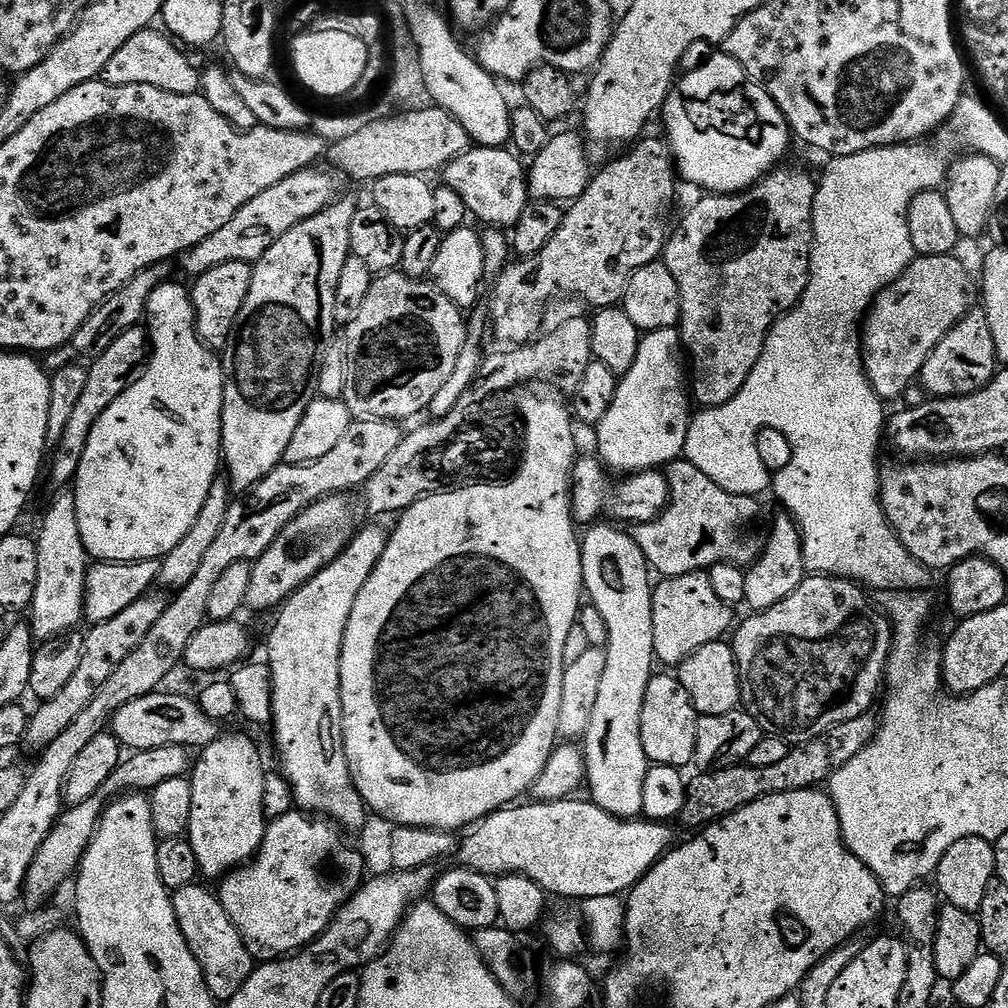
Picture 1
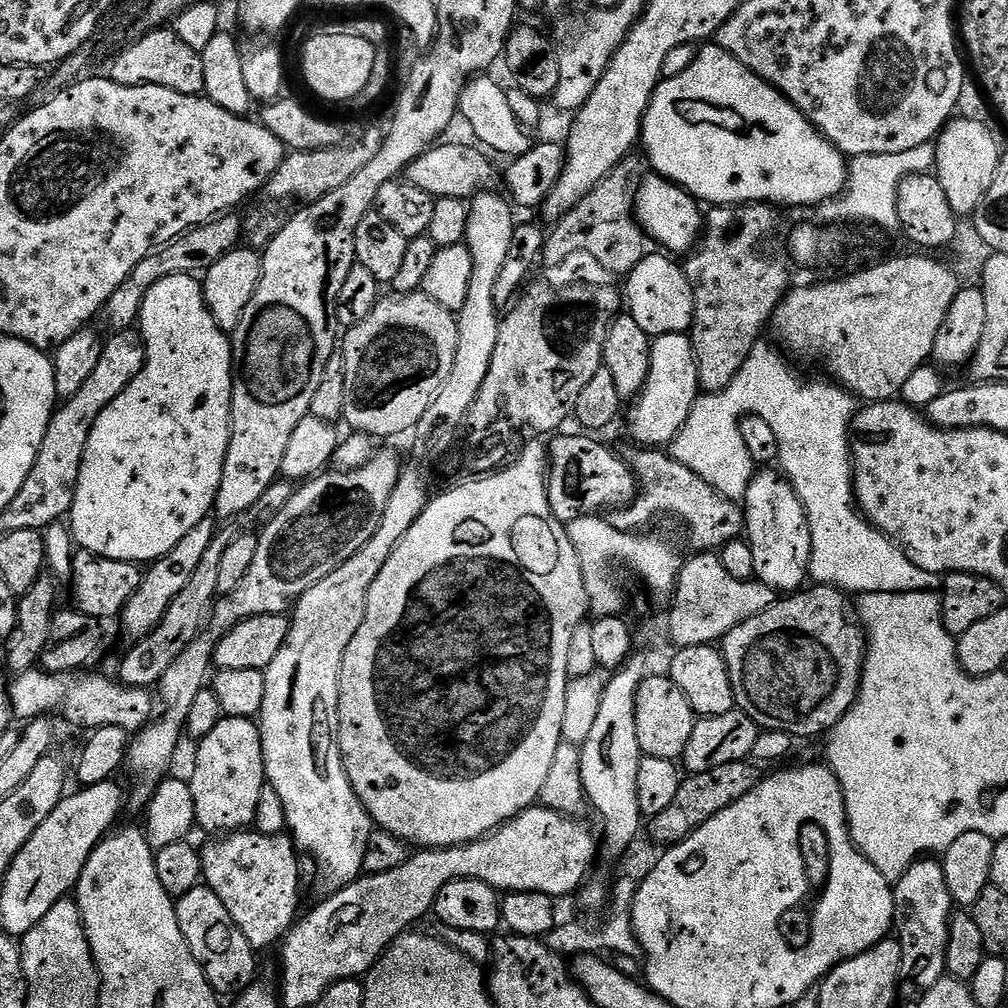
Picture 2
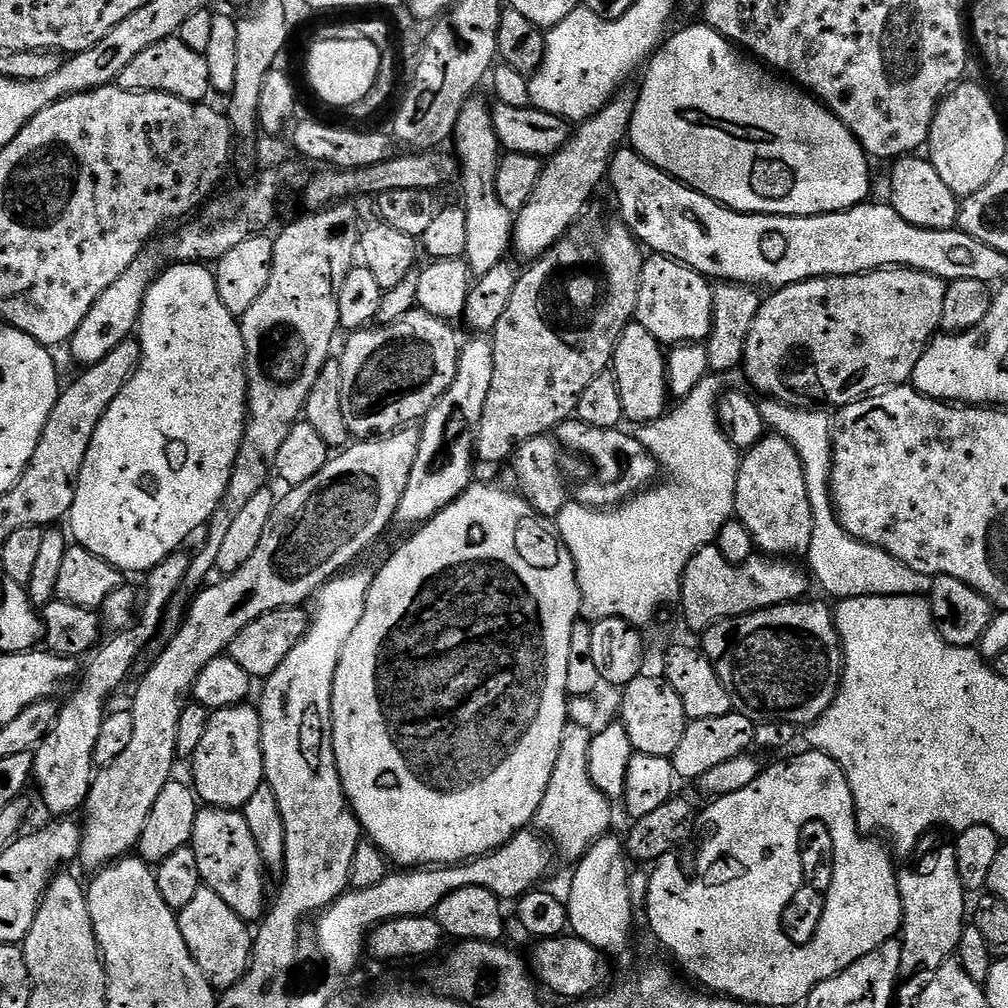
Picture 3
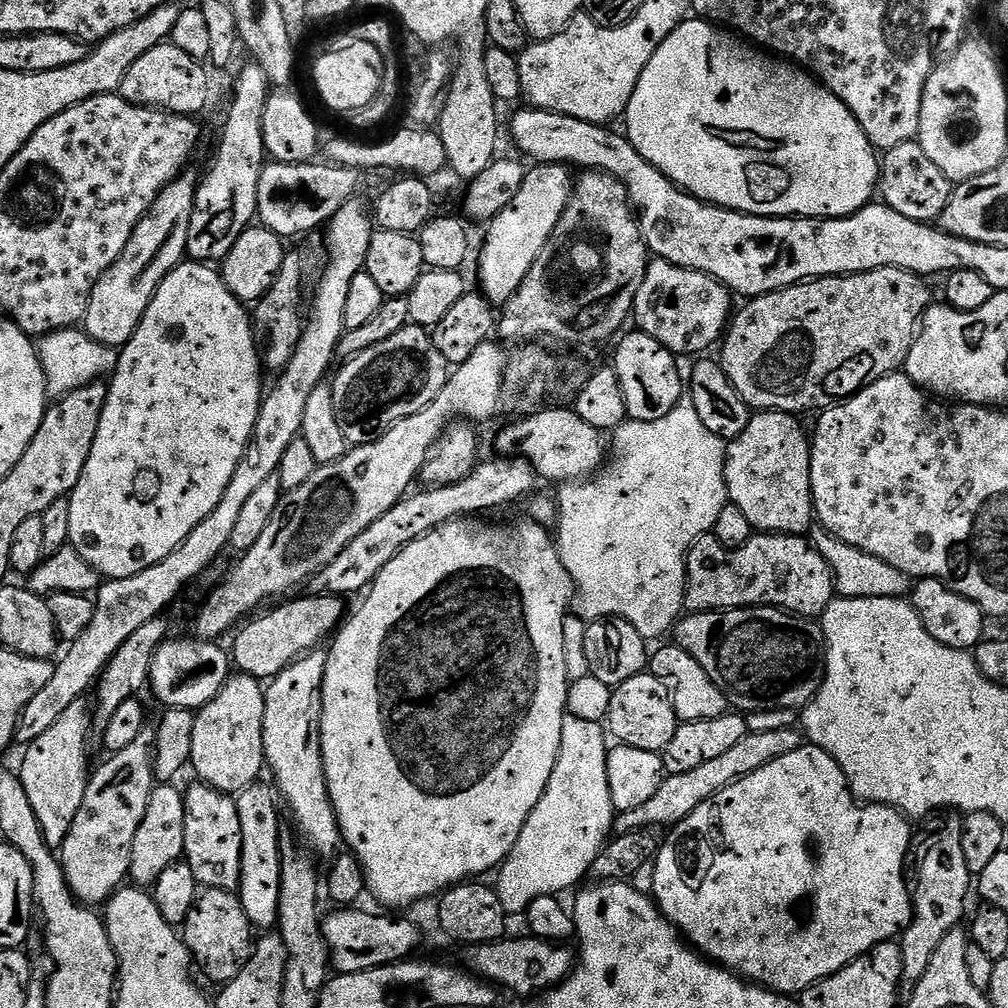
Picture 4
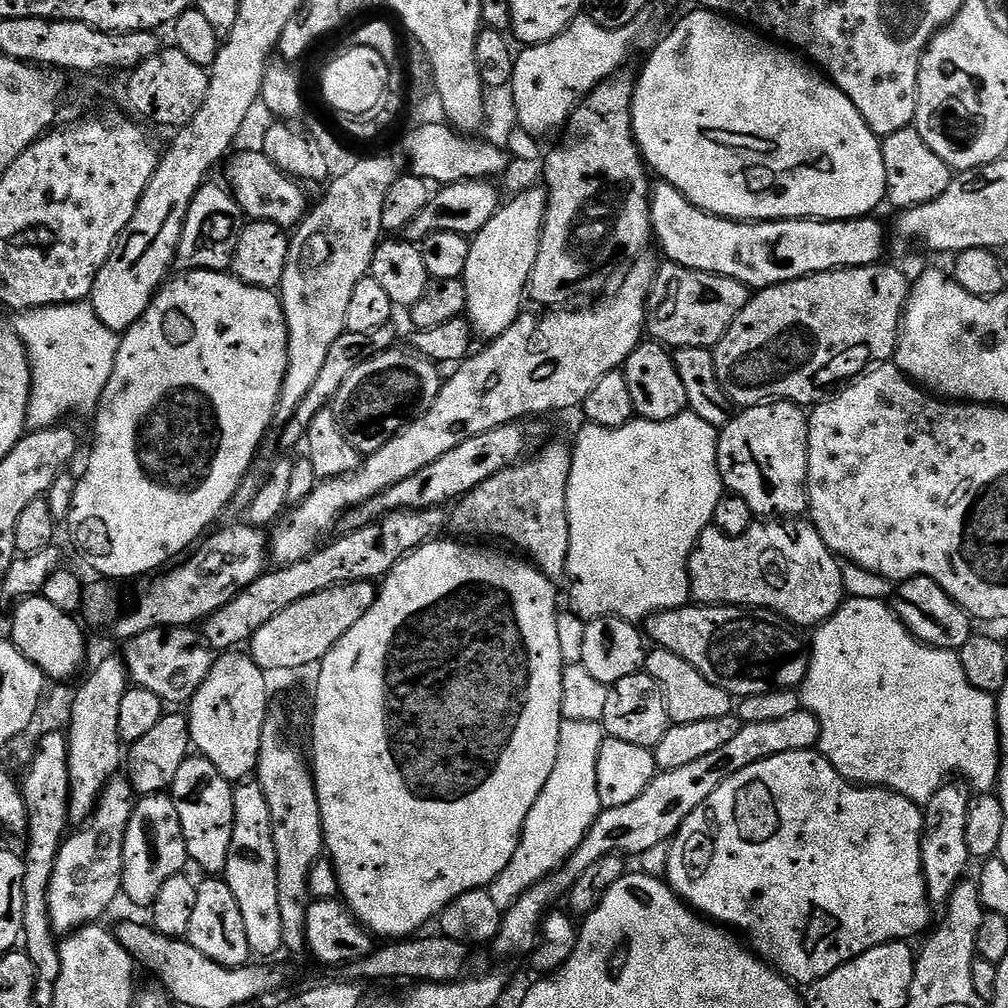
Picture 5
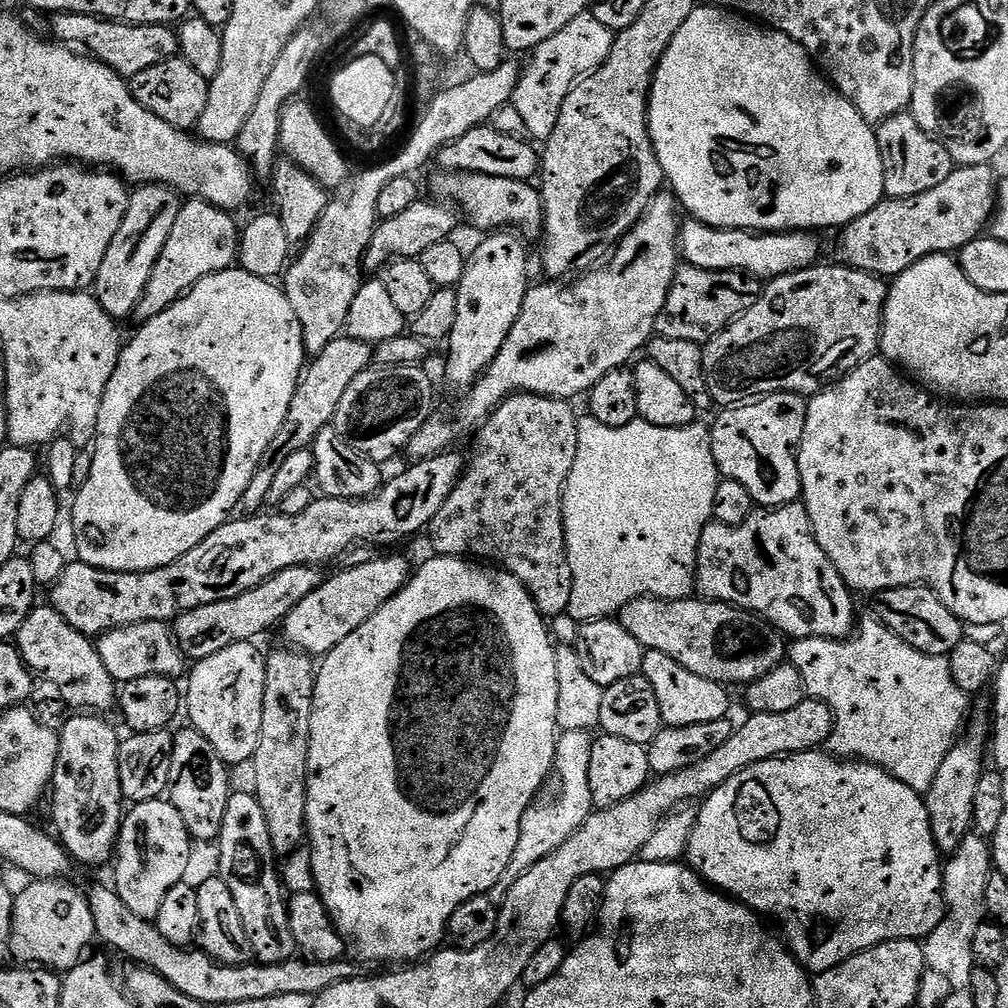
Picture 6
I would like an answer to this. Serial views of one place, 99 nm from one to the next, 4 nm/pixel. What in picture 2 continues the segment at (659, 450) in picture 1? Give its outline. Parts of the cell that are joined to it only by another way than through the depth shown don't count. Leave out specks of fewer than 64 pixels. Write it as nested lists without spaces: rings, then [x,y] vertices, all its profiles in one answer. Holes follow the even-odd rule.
[[[679,332],[655,337],[652,340],[650,372],[646,384],[629,407],[633,408],[626,412],[628,428],[636,439],[633,441],[640,446],[671,445],[672,439],[682,430],[686,418],[690,418],[690,410],[701,392],[691,335]]]

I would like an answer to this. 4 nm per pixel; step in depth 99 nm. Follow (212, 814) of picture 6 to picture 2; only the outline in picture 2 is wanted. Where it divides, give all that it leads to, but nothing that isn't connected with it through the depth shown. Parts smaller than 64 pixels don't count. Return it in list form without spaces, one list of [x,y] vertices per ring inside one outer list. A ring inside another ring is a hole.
[[[241,830],[212,838],[208,845],[203,845],[200,857],[202,858],[202,880],[218,898],[222,898],[222,906],[226,906],[230,918],[238,925],[238,930],[246,934],[246,942],[250,942],[253,950],[272,948],[279,945],[284,937],[292,931],[293,924],[301,915],[300,910],[300,860],[298,851],[291,835],[267,836],[255,830]]]

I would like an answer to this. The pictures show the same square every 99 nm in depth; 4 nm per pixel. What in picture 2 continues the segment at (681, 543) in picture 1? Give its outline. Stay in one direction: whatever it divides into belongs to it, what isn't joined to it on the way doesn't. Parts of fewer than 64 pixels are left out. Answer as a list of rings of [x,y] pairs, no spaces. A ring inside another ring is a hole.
[[[631,446],[623,449],[624,461],[636,476],[638,491],[635,500],[626,508],[609,511],[607,523],[623,532],[640,532],[659,516],[673,516],[688,527],[688,540],[697,553],[719,550],[731,540],[741,539],[744,527],[743,507],[735,500],[728,500],[714,486],[710,486],[690,466],[682,466],[667,451],[656,446]]]

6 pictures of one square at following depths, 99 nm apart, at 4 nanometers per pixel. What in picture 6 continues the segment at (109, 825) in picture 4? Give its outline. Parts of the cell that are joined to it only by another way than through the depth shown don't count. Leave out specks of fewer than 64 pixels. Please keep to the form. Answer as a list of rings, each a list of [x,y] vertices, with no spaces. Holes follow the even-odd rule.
[[[67,879],[36,880],[15,897],[12,905],[12,929],[10,930],[11,959],[20,966],[43,966],[57,973],[67,973],[69,968],[85,959],[87,950],[96,940],[94,914],[90,914],[90,902],[84,892],[80,893]]]

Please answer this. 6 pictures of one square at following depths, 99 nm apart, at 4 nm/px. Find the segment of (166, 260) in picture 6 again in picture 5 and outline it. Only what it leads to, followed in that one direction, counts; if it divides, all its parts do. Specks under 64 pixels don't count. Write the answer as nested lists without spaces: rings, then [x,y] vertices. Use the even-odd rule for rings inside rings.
[[[206,182],[194,194],[186,222],[182,226],[182,238],[176,247],[175,267],[185,272],[222,272],[232,267],[234,250],[238,250],[238,238],[246,223],[244,211],[238,206],[231,191],[223,183]]]

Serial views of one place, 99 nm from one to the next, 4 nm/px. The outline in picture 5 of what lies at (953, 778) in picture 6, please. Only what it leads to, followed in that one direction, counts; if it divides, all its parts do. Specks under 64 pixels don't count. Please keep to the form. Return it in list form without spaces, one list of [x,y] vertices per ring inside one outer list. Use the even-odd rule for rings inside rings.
[[[949,782],[942,785],[928,800],[924,813],[924,833],[920,843],[920,857],[924,881],[928,891],[928,903],[932,906],[947,905],[954,890],[961,880],[965,879],[964,872],[970,865],[968,847],[966,846],[966,810],[970,810],[973,793],[964,782]]]

